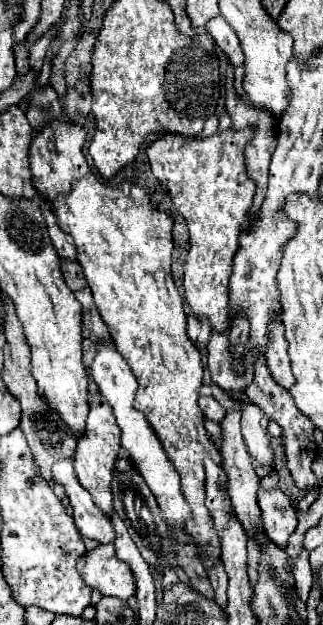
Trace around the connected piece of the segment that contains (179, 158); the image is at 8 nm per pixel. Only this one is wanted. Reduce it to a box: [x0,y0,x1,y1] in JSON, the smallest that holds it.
[148,132,254,332]

